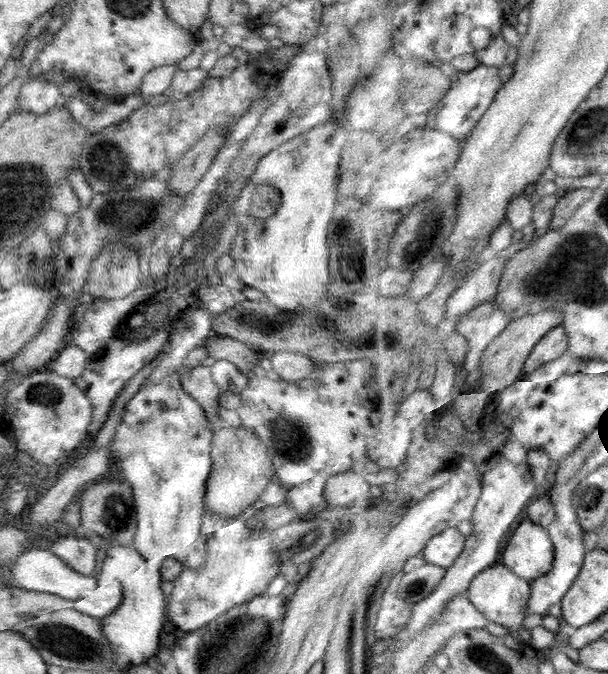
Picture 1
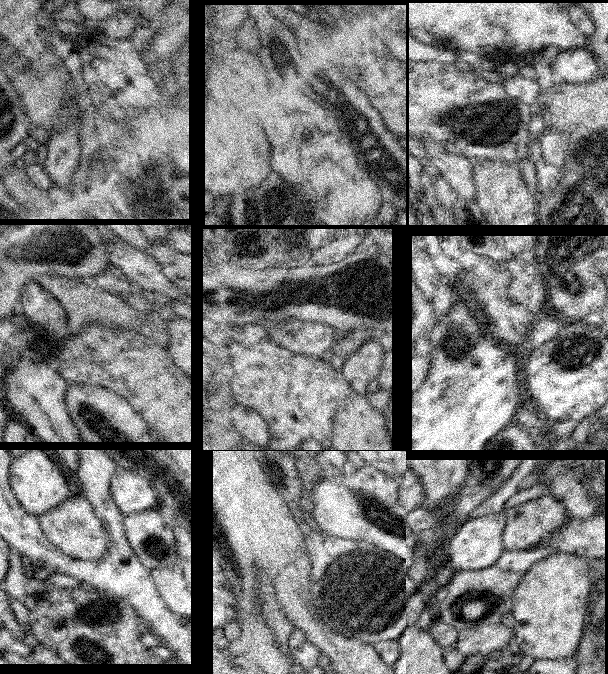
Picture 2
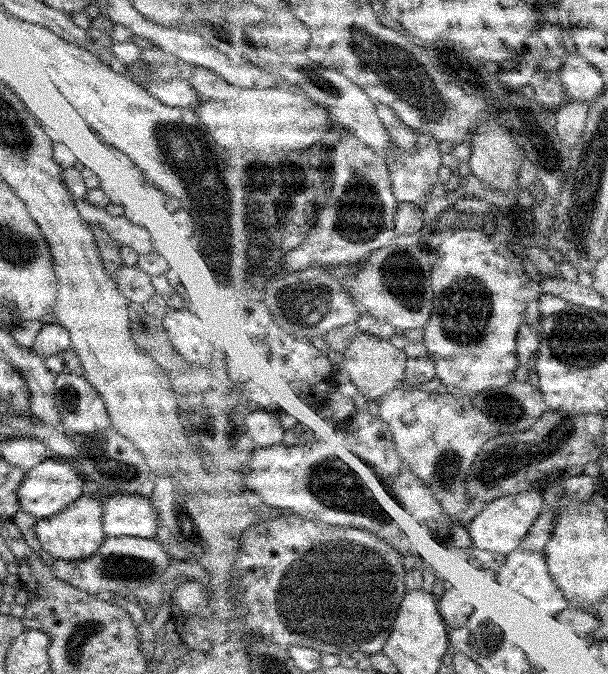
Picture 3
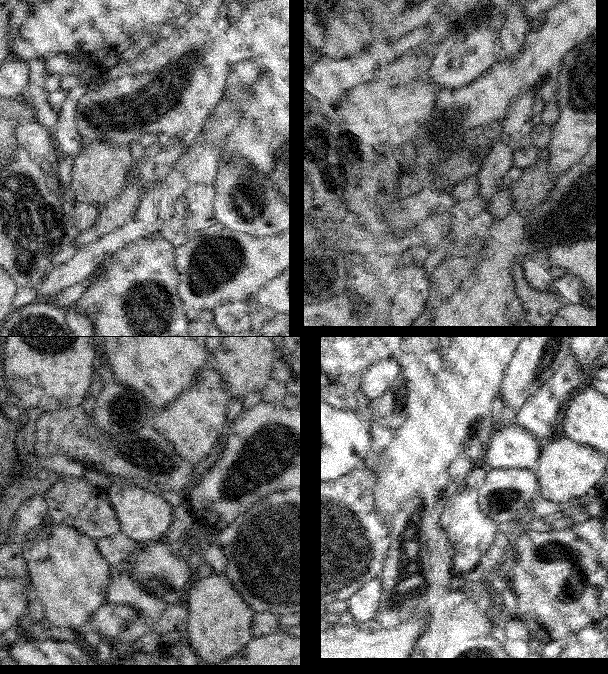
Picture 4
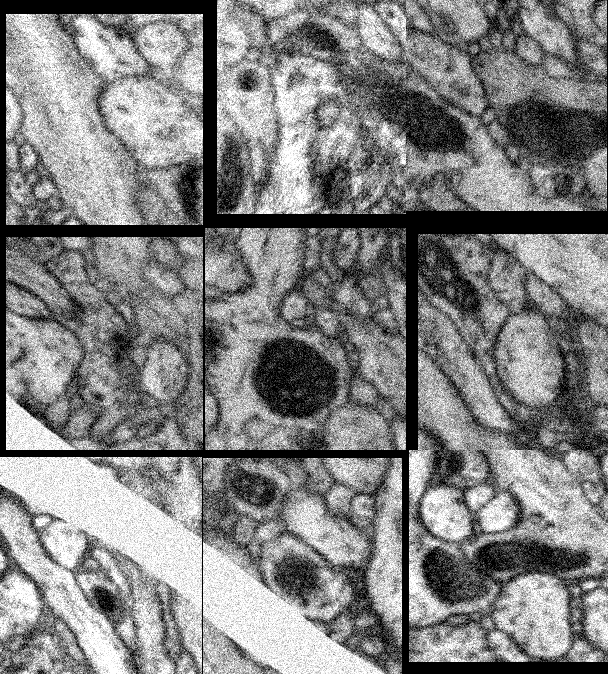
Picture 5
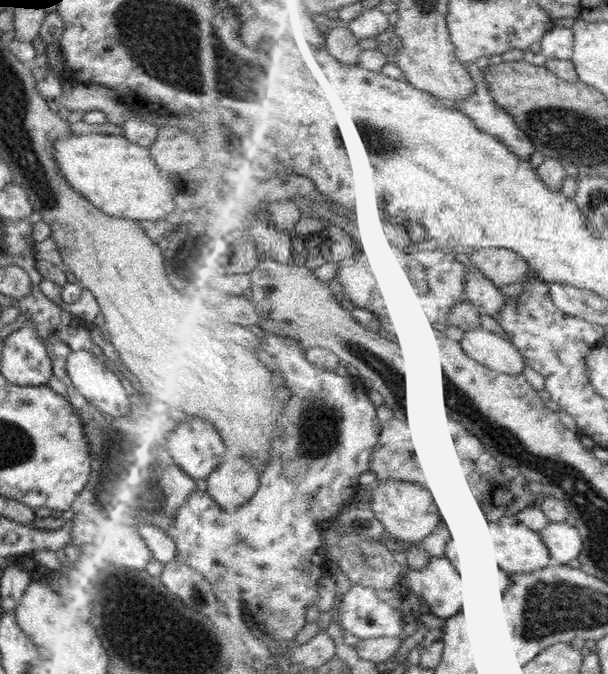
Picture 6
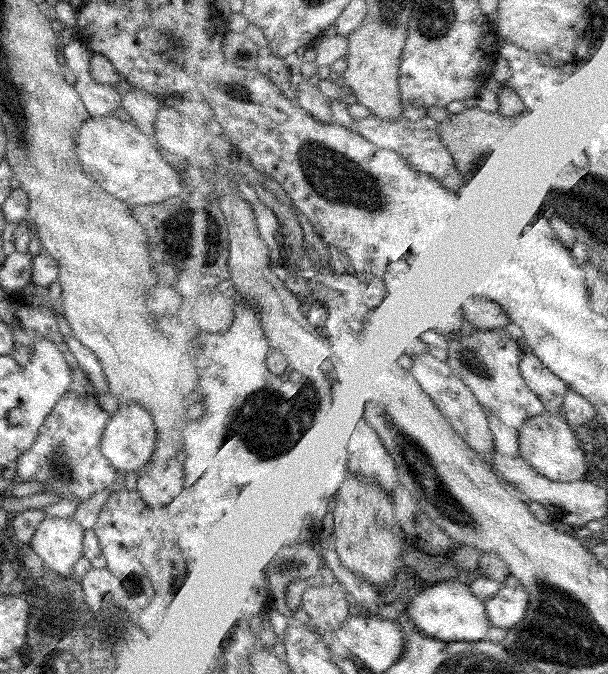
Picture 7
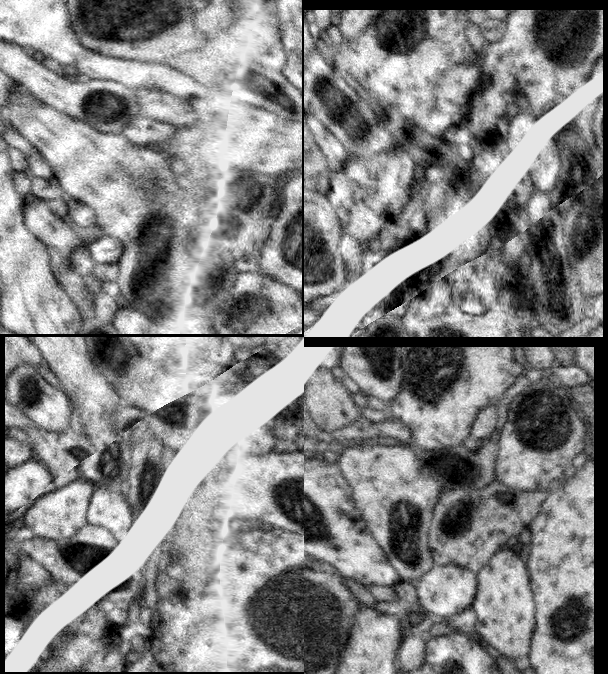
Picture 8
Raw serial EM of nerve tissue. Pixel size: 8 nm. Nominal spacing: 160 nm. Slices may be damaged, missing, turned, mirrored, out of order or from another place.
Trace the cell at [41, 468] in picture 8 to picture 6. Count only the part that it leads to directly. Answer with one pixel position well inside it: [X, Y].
[39, 614]

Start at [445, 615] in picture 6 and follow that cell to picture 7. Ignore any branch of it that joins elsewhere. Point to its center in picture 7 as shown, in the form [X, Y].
[377, 642]

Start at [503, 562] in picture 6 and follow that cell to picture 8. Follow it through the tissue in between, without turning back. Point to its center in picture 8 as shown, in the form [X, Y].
[447, 589]

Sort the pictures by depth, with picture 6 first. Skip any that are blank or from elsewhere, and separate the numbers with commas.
6, 7, 5, 1, 2, 4, 3, 8

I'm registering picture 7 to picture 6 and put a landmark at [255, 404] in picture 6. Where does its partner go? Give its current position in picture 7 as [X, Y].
[193, 413]

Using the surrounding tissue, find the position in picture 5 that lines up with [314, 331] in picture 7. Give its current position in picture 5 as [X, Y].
[332, 283]

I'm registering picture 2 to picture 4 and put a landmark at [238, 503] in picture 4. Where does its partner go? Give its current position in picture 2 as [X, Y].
[399, 542]

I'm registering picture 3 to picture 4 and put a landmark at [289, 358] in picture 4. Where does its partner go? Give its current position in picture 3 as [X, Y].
[335, 389]

